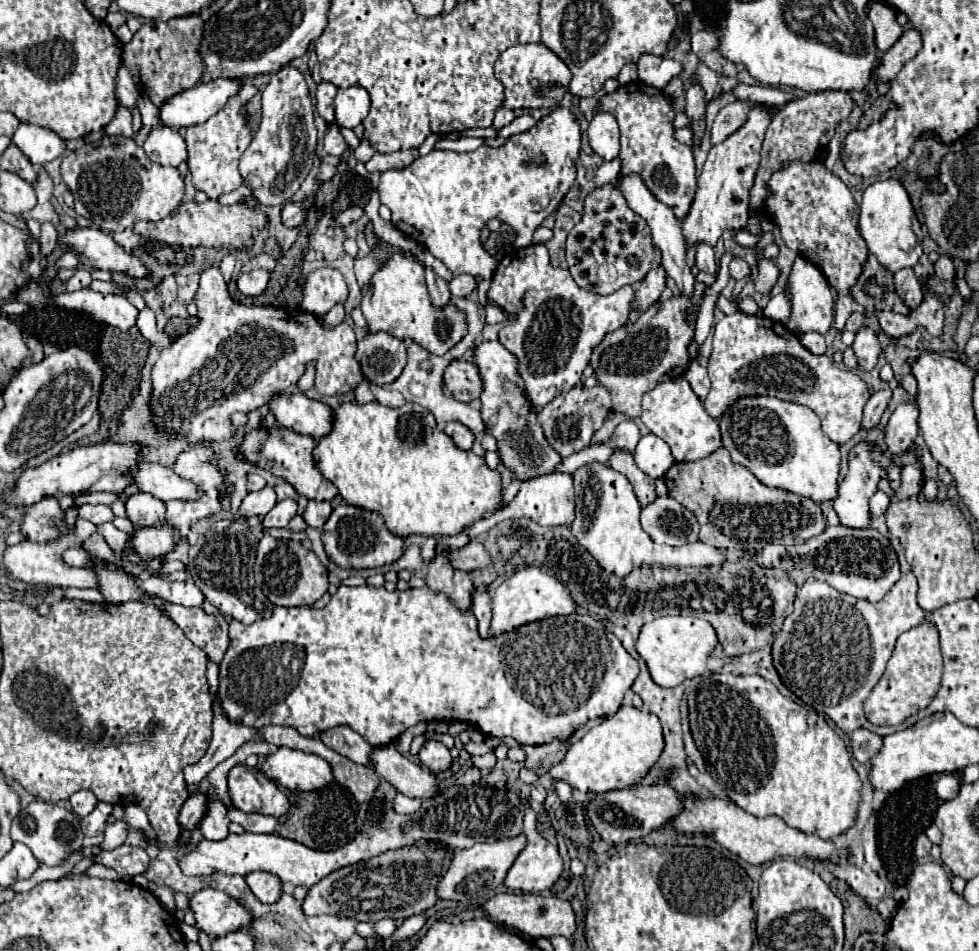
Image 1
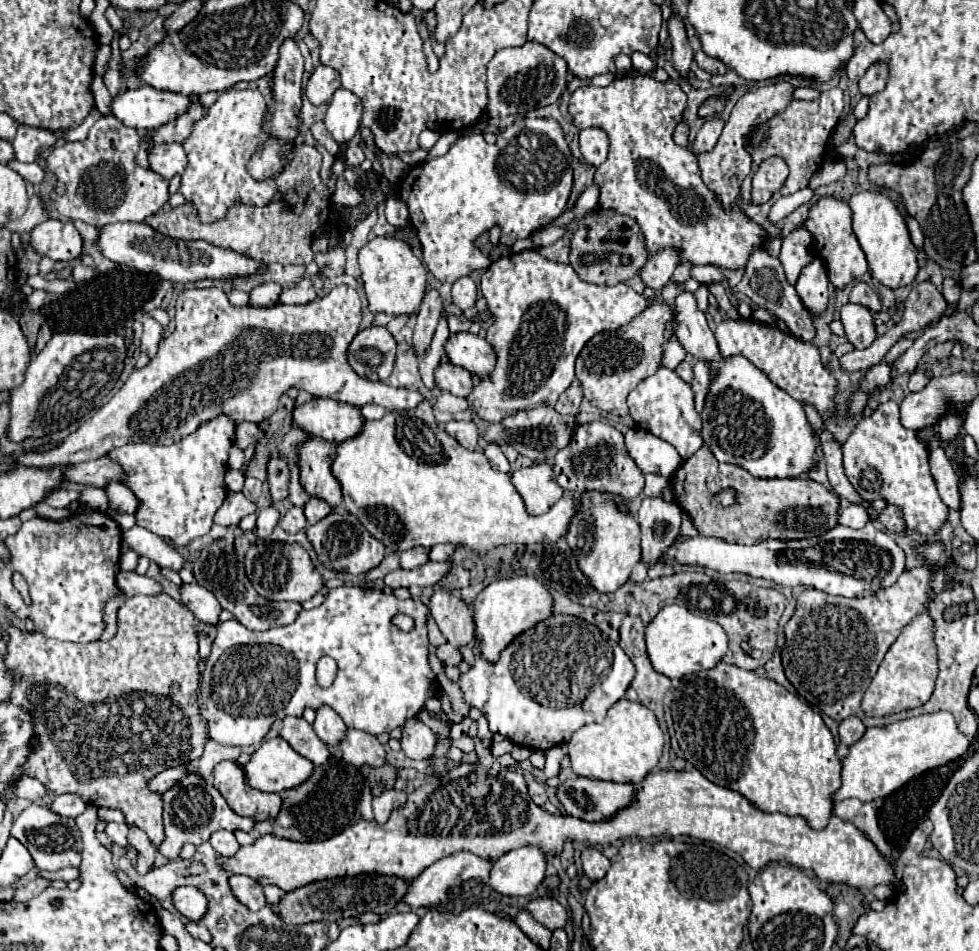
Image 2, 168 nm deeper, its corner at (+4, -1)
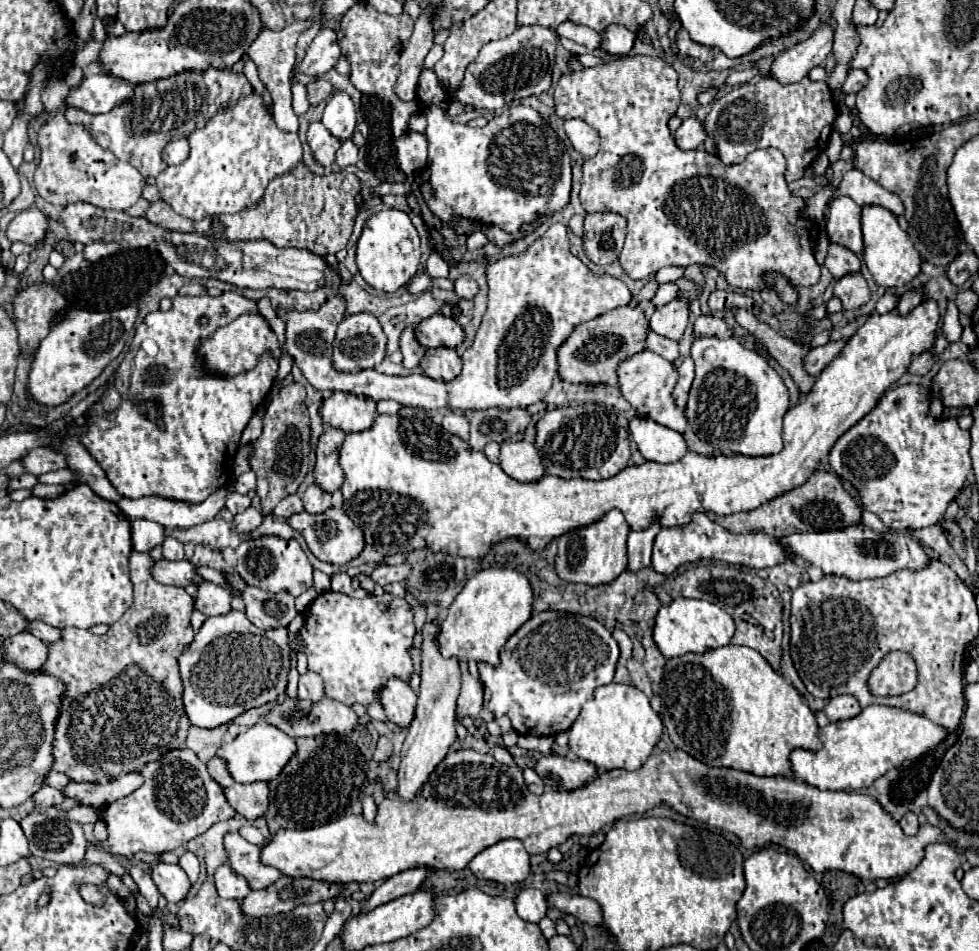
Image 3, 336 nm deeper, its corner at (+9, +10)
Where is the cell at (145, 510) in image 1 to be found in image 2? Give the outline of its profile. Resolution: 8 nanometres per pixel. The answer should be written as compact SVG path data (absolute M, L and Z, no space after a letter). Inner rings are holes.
M109 482L105 486L105 494L109 498L109 508L113 508L119 514L135 514L139 502L127 486L123 486L121 482Z

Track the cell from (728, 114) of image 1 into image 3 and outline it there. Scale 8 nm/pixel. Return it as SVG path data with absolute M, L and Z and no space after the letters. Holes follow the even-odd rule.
M688 117L680 129L674 133L674 139L678 143L680 149L698 149L698 145L702 145L706 141L708 133L704 129L704 123L698 117Z

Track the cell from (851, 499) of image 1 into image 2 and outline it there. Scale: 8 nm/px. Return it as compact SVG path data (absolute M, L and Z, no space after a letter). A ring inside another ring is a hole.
M883 402L871 416L861 418L843 444L843 466L845 476L863 498L879 500L891 496L891 504L903 510L907 528L923 536L935 536L947 520L949 508L939 498L929 472L929 450L917 438L915 430L905 430L905 426L901 426L897 402Z

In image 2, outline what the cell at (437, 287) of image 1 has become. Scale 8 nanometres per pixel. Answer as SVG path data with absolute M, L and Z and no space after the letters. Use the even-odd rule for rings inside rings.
M431 290L425 294L421 310L417 314L417 324L415 324L415 332L413 332L413 350L417 356L425 354L429 350L433 332L437 328L437 322L441 318L443 312L443 304L439 298L437 290Z

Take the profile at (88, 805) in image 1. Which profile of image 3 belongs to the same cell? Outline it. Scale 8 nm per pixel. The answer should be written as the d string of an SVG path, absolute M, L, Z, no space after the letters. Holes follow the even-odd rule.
M42 785L40 791L34 793L34 801L38 807L50 807L50 805L62 805L64 803L64 793L60 789L54 789L50 785Z

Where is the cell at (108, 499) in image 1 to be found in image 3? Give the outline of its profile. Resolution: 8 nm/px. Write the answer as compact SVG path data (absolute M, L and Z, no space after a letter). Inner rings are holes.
M24 473L24 475L20 475L20 477L12 477L8 489L10 489L10 491L14 491L14 489L32 489L36 483L38 483L38 477L36 477L36 475Z

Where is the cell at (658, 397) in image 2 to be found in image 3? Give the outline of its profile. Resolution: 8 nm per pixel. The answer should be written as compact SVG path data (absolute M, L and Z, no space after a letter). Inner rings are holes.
M646 349L640 355L632 355L632 359L626 359L618 367L618 377L620 377L620 391L622 391L624 399L636 409L636 413L640 417L648 417L678 433L686 431L686 427L688 427L686 409L678 407L672 397L672 391L678 381L678 371L672 363L668 363L664 357Z

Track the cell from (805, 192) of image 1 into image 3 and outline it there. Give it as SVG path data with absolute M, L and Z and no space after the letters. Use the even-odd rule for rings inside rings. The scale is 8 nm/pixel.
M836 197L826 205L826 233L828 239L852 253L862 253L862 231L860 231L860 205L850 197Z

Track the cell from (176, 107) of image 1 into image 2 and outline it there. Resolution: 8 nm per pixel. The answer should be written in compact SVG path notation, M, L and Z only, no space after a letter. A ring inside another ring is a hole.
M141 86L117 94L111 102L111 114L129 128L153 130L181 116L189 104L189 96Z

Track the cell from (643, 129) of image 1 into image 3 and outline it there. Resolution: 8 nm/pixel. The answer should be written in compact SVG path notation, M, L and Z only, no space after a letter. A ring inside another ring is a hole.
M636 55L636 57L622 57L618 61L612 61L612 63L604 63L604 65L596 65L596 67L588 67L588 69L582 69L582 71L572 71L568 75L562 75L558 85L556 85L556 91L554 91L554 101L556 101L556 115L562 117L564 120L573 118L584 119L588 125L592 125L598 133L600 133L600 141L602 141L602 149L600 153L596 153L592 159L588 159L584 163L584 177L582 177L582 189L580 189L580 203L582 207L586 209L586 213L598 213L598 211L616 211L620 215L626 217L628 221L628 235L626 235L626 245L620 253L620 265L622 269L632 277L632 279L646 279L650 275L654 275L658 269L666 267L666 265L680 265L680 267L688 267L688 265L694 265L694 263L702 263L702 265L708 265L708 267L716 267L720 273L726 275L728 283L734 285L734 287L740 287L740 289L750 289L750 291L764 291L766 285L762 281L762 275L764 273L770 273L770 271L778 271L778 273L784 273L790 283L794 285L814 285L818 283L820 279L820 265L814 261L814 245L816 245L816 237L818 237L818 227L812 223L812 221L806 221L802 219L800 211L802 211L802 205L804 205L804 199L800 197L794 197L784 181L784 171L786 171L786 159L782 155L780 149L774 149L774 147L768 147L768 149L756 149L752 151L742 165L736 165L736 167L728 167L724 165L718 157L714 155L708 155L706 151L702 149L696 149L696 151L682 151L670 129L668 129L668 119L676 113L678 105L680 105L680 89L678 89L678 75L674 71L672 65L668 65L666 61L658 59L658 57L646 57L646 55ZM682 185L686 191L680 191L680 195L674 193L674 189Z

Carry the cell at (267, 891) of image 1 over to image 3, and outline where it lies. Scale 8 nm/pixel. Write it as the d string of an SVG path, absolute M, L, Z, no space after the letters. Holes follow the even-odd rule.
M220 865L216 869L214 881L216 881L216 889L218 889L220 897L224 897L224 899L242 901L250 893L248 881L242 875L236 875L228 865Z

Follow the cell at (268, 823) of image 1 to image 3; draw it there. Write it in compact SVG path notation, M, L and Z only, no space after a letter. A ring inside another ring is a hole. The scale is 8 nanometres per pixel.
M190 749L168 751L156 763L144 765L140 773L146 779L144 785L132 795L106 807L108 847L112 855L130 857L138 851L174 851L192 837L202 835L214 823L236 815L226 801L222 787L210 777L206 765Z

